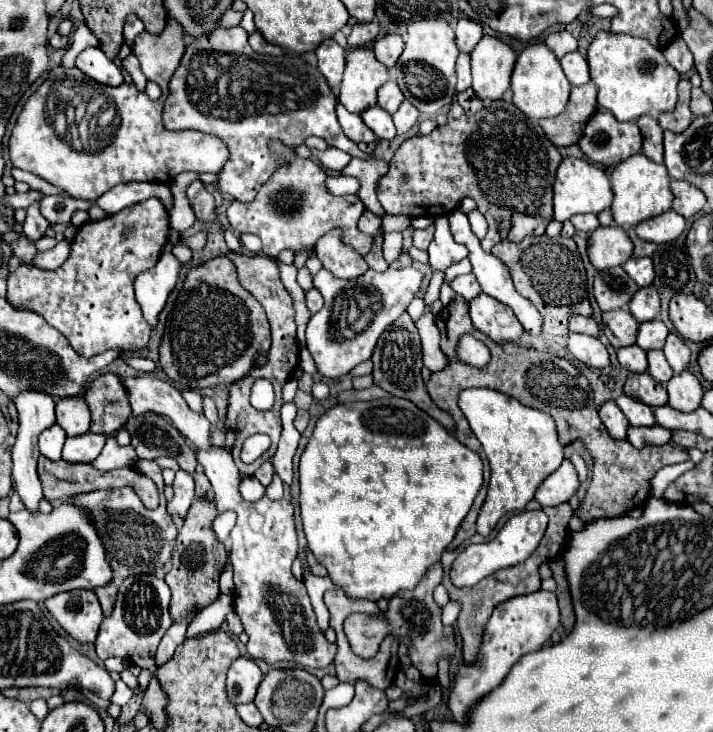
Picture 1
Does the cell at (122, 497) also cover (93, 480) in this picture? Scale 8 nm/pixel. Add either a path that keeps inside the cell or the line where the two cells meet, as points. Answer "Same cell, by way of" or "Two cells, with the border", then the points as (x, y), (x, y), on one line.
Two cells, with the border (73, 499), (75, 496), (94, 492), (95, 490), (112, 490), (128, 486), (137, 493), (137, 496), (139, 496), (148, 509)

